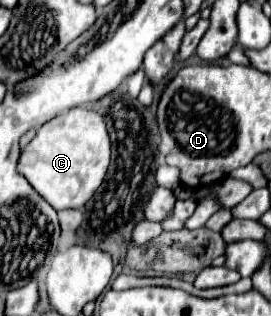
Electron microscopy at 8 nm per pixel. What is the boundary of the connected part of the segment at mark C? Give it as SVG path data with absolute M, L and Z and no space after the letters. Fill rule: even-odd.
M71 109L67 113L57 115L57 119L45 123L43 127L37 129L35 139L21 151L19 157L19 173L25 175L25 179L33 185L33 189L55 209L83 209L85 203L95 195L97 187L103 183L107 167L111 159L111 139L107 133L107 125L103 117L95 111L87 109Z

